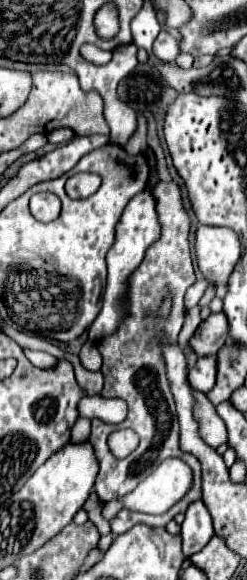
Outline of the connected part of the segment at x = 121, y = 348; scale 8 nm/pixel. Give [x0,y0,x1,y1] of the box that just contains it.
[91,181,201,535]

